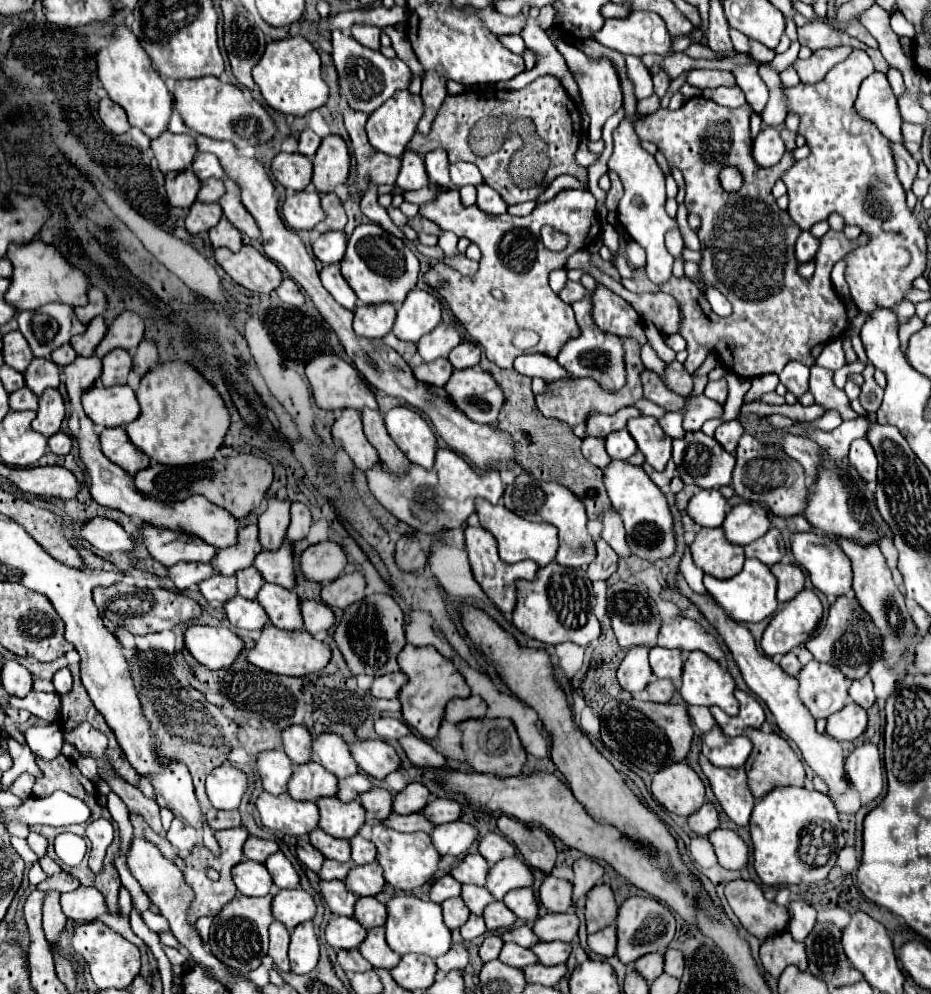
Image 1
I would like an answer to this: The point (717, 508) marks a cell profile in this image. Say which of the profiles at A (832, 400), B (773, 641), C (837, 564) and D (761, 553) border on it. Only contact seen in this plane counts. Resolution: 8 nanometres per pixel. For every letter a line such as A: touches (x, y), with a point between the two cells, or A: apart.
A: apart
B: apart
C: apart
D: apart

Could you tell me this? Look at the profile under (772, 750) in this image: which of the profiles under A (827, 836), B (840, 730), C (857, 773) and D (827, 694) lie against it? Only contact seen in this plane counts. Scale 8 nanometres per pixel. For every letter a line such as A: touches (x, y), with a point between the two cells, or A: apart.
A: touches (779, 787)
B: apart
C: apart
D: apart

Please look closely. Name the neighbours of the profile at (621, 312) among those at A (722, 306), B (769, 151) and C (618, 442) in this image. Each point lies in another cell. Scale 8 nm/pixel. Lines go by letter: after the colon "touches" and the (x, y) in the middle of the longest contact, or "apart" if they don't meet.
A: apart
B: apart
C: apart

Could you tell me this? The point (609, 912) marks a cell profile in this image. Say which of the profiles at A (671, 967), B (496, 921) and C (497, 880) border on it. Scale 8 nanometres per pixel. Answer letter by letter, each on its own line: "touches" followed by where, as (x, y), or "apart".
A: apart
B: apart
C: apart

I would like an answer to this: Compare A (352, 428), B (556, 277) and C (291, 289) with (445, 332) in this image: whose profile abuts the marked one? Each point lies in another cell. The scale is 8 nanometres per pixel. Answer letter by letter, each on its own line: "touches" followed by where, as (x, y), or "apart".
A: apart
B: apart
C: apart

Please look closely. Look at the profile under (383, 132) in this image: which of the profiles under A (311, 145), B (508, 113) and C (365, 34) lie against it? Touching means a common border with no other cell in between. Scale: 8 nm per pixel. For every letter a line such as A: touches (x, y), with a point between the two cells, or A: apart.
A: apart
B: touches (410, 139)
C: apart

